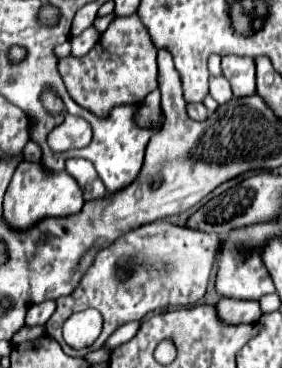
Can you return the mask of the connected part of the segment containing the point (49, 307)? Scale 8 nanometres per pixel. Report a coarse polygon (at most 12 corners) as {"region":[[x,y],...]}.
{"region":[[55,301],[33,305],[27,325],[45,325],[55,311]]}

